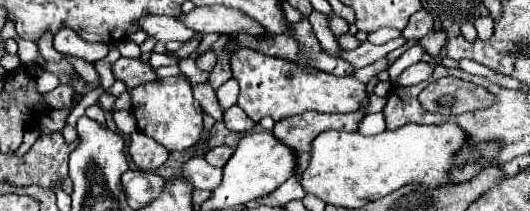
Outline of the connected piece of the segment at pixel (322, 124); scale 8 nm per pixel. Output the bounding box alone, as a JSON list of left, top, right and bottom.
[273,112,363,178]

